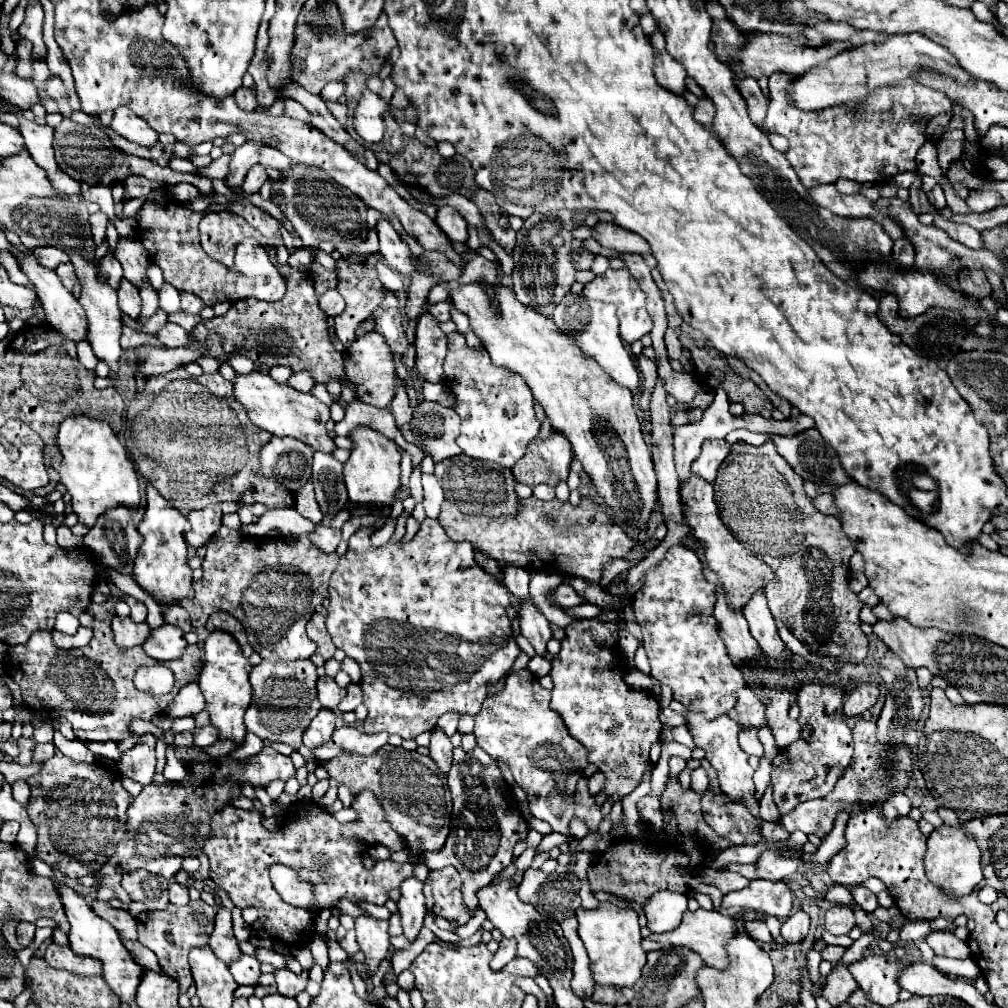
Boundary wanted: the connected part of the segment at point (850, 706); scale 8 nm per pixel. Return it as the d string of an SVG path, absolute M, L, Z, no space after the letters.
M861 684L849 694L849 698L843 706L843 712L849 718L861 716L865 710L869 710L877 702L877 698L879 698L879 686L877 684Z

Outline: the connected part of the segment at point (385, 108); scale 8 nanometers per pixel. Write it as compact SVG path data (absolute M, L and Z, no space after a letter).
M365 90L361 100L357 102L357 108L353 112L353 126L359 138L365 142L377 144L383 138L381 114L390 114L398 122L404 135L415 137L415 124L405 120L405 109L394 108L389 102L381 100L377 94Z

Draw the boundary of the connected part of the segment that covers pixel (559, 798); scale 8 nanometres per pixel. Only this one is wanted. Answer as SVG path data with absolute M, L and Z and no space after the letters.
M527 668L519 670L519 672L511 672L507 678L507 684L505 684L505 690L501 694L489 696L485 700L481 712L475 716L473 734L479 742L479 746L489 756L493 756L497 762L503 762L509 766L515 782L527 792L529 808L531 808L533 816L549 822L557 834L567 836L569 834L569 822L571 822L573 812L575 812L575 800L573 800L575 782L581 778L581 772L571 778L569 764L587 764L587 752L577 740L573 740L573 736L569 736L561 716L549 708L549 692L545 688L541 688L537 678Z

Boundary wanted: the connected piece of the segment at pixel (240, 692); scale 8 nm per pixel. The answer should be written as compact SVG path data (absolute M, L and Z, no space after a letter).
M213 632L205 640L205 664L199 676L199 688L205 698L205 710L209 712L211 724L219 732L219 740L231 740L235 744L243 744L245 740L245 724L243 714L251 704L251 684L249 684L251 664L241 654L239 644L227 632Z

